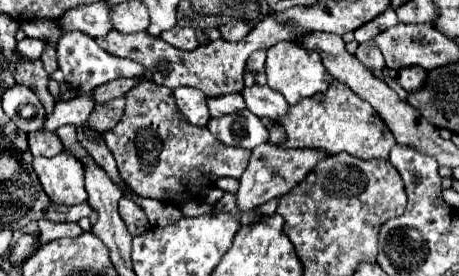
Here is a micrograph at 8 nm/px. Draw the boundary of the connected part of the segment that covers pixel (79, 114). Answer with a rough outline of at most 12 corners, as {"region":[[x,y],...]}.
{"region":[[93,92],[57,102],[43,130],[63,124],[81,128],[89,140],[101,140],[87,118],[95,108]]}

